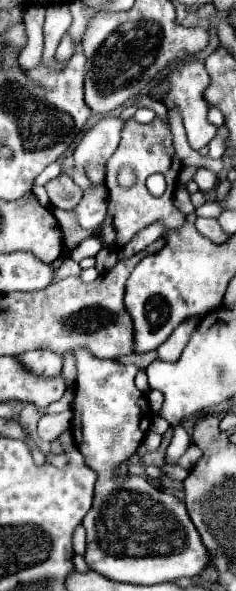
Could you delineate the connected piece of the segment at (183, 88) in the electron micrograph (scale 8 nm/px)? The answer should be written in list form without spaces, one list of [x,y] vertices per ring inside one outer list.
[[[189,61],[185,65],[181,65],[173,75],[169,75],[161,85],[157,85],[155,89],[151,89],[151,93],[163,93],[165,91],[165,97],[163,97],[163,103],[171,109],[171,107],[179,107],[181,109],[181,117],[183,117],[183,125],[185,125],[185,131],[187,131],[187,139],[189,139],[189,145],[193,149],[201,149],[201,147],[207,147],[207,143],[215,137],[217,133],[217,127],[211,125],[207,121],[207,111],[209,111],[209,103],[205,101],[203,93],[205,89],[211,85],[211,77],[205,69],[203,63],[199,61]]]

